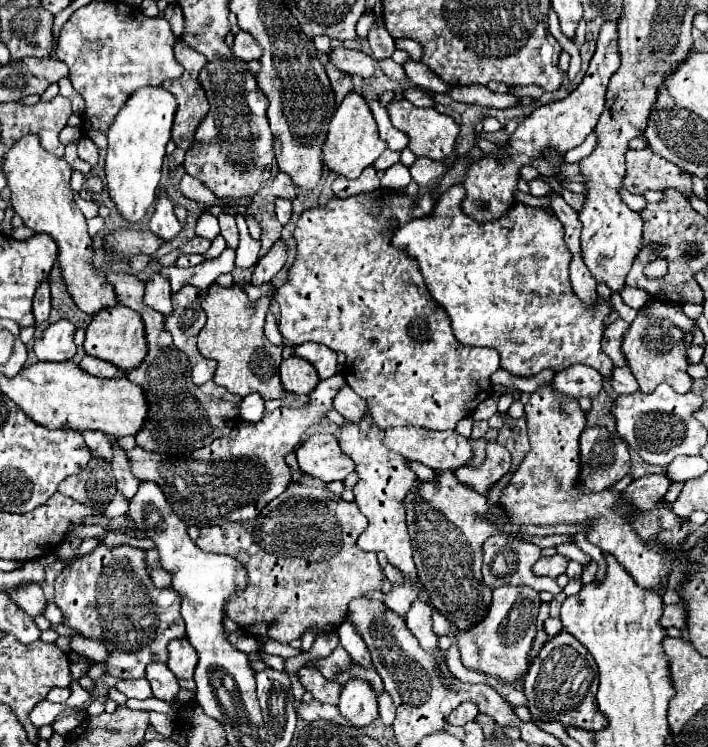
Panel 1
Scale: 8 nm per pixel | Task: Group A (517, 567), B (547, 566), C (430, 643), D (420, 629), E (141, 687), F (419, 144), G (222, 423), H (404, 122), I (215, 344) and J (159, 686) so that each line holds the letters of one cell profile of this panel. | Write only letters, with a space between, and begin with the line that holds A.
A
B
C D
E
F H
G
I
J

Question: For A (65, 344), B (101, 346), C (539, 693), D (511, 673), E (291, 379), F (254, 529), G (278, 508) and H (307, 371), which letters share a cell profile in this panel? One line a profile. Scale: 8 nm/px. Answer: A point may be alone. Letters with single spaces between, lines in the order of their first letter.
A
B
C
D
E H
F G

